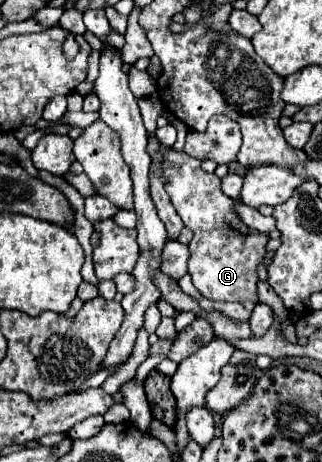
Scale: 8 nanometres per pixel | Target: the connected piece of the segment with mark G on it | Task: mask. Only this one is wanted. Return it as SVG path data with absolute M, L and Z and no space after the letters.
M165 146L161 148L161 154L165 154L165 162L161 162L165 190L183 224L193 232L193 240L189 244L189 274L195 288L209 300L257 304L257 268L267 256L269 236L249 230L249 226L241 222L241 216L235 210L237 200L221 192L219 176L207 174L201 168L201 160Z

